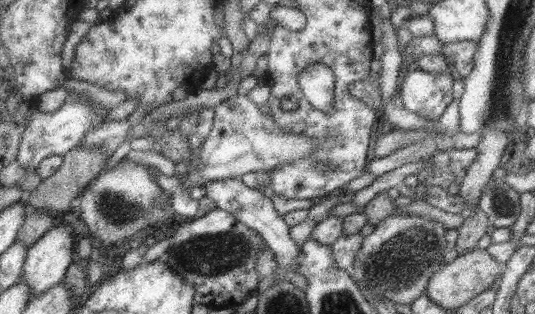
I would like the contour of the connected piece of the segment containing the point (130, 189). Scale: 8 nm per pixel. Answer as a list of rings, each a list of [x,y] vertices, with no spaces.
[[[123,157],[112,168],[101,172],[102,174],[95,176],[85,186],[85,190],[74,199],[74,203],[79,206],[79,218],[87,225],[90,238],[103,245],[119,245],[146,226],[153,226],[159,220],[176,217],[170,204],[157,206],[157,197],[163,190],[157,186],[157,177],[155,180],[151,178],[147,165],[131,162]]]

